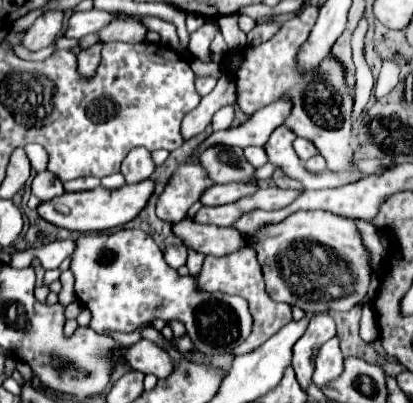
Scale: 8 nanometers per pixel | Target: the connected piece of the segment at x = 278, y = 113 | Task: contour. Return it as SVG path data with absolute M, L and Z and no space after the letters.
M277 100L275 104L269 104L265 108L261 108L259 112L255 112L247 122L243 122L237 128L229 128L223 132L213 132L197 150L197 154L211 144L225 144L225 146L239 146L239 148L247 148L247 146L263 146L267 142L267 138L271 136L271 132L283 124L283 120L287 118L291 110L291 102L289 100Z

